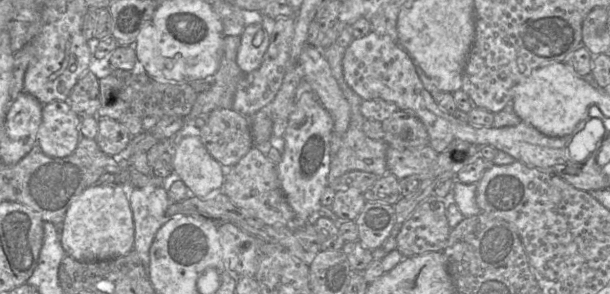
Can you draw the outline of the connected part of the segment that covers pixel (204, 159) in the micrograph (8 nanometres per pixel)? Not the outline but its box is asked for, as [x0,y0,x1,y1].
[173,136,224,198]

